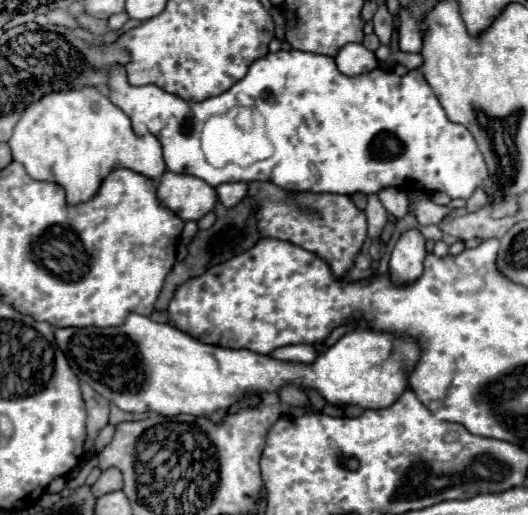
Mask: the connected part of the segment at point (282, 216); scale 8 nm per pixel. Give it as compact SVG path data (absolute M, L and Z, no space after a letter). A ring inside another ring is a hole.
M250 182L248 196L258 202L256 228L262 238L276 238L318 254L340 280L354 266L356 254L366 240L366 214L354 206L350 196L288 192L270 182Z

